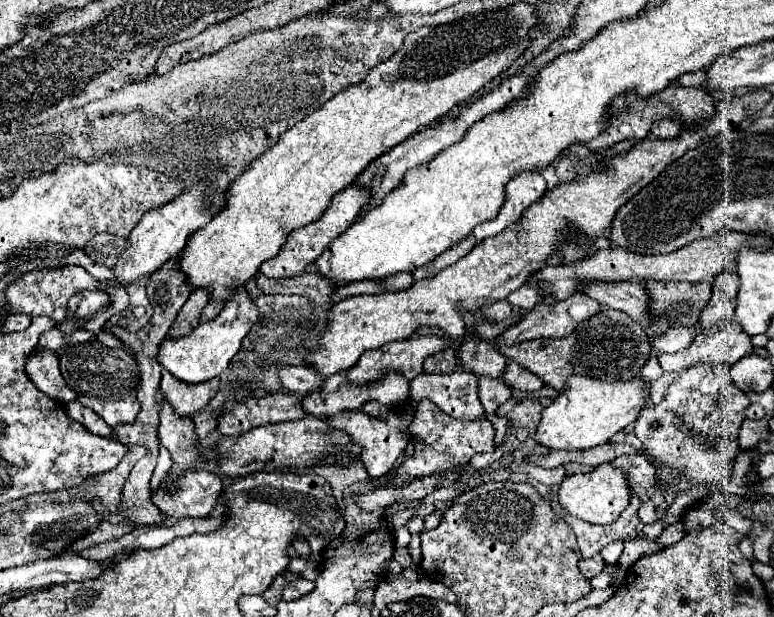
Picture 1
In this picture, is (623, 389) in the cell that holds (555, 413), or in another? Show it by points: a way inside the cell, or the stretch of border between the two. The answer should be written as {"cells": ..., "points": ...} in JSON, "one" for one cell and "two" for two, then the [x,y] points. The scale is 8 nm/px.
{"cells":"one","points":[[606,403]]}

